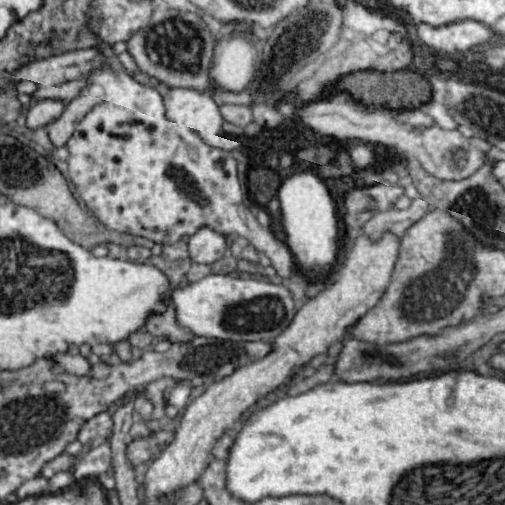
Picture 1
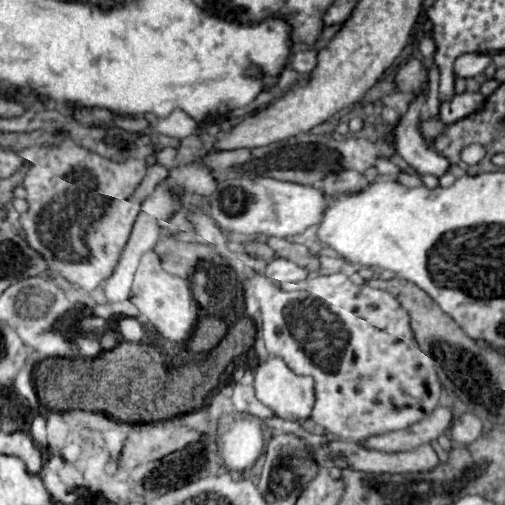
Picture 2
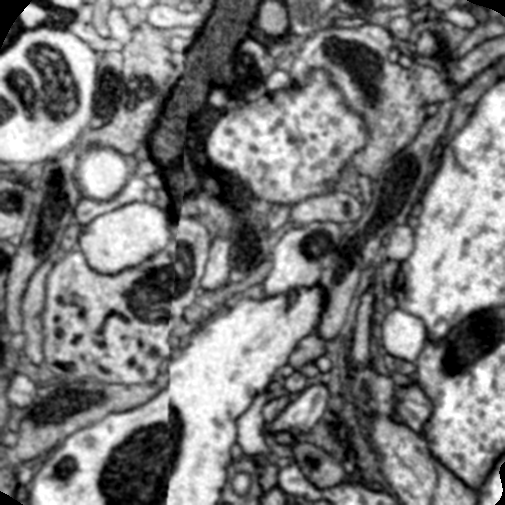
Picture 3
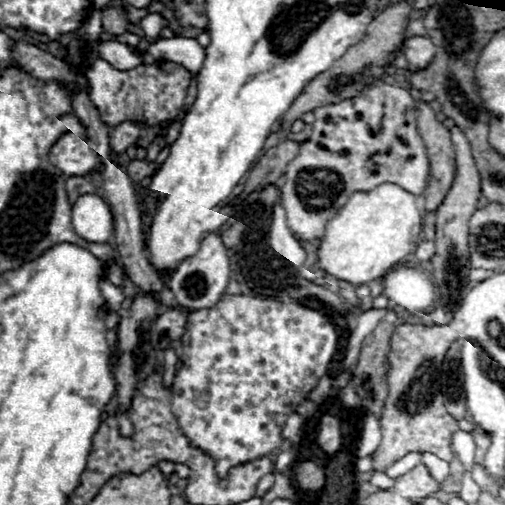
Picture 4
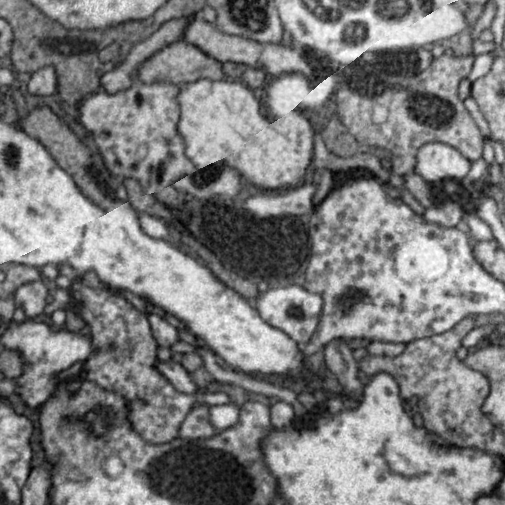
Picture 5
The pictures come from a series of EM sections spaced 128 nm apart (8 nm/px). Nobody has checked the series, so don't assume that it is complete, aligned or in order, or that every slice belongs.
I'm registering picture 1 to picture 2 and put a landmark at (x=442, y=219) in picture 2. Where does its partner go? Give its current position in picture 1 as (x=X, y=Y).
(x=76, y=318)

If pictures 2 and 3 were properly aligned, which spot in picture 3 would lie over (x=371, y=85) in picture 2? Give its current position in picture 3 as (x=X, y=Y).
(x=346, y=418)

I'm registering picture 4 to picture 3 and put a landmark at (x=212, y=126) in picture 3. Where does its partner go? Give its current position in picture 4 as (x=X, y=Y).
(x=334, y=355)

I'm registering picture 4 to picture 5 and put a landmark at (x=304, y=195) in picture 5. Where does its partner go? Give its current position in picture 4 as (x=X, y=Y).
(x=314, y=295)

